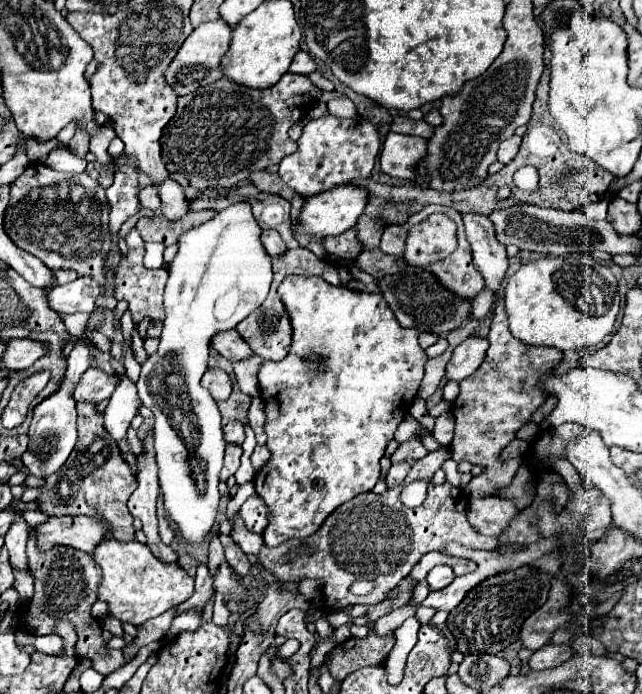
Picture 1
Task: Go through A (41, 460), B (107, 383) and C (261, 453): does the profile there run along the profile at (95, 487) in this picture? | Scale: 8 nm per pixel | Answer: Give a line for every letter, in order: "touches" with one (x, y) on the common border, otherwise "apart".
A: touches (75, 443)
B: touches (87, 401)
C: apart

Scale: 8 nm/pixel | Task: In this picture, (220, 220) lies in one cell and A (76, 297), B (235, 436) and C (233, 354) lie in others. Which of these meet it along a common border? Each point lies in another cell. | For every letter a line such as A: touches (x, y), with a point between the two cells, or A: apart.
A: apart
B: touches (223, 435)
C: touches (221, 333)

